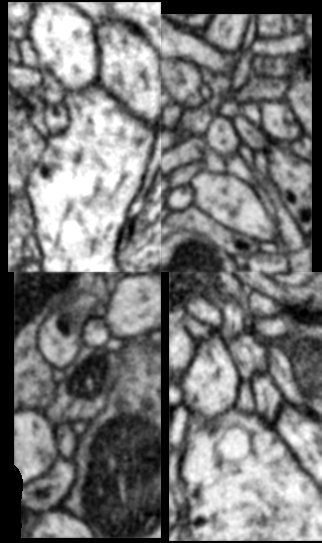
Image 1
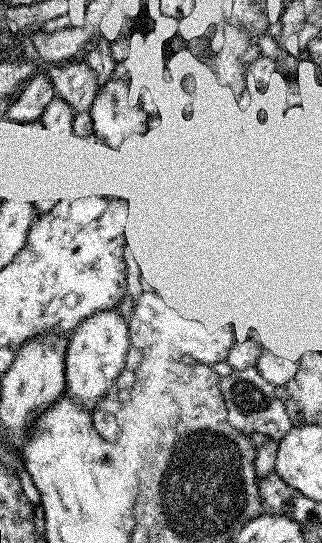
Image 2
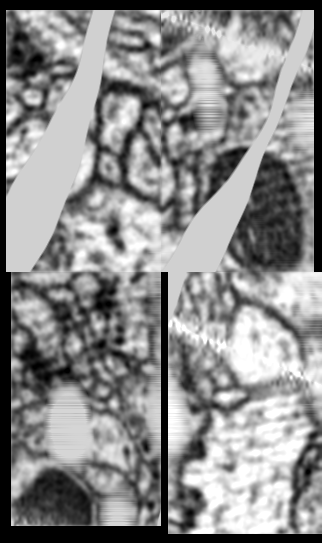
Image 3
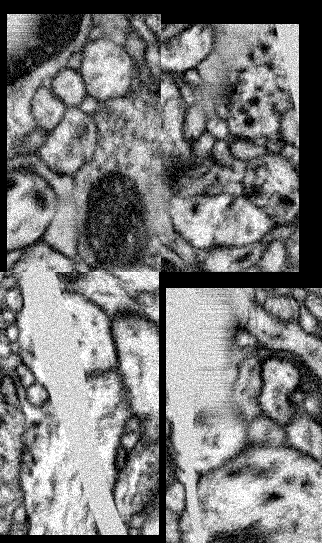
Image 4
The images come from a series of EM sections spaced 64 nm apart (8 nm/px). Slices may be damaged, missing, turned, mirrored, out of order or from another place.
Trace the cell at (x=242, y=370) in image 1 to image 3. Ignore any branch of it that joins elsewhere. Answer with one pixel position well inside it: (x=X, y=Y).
(x=120, y=112)

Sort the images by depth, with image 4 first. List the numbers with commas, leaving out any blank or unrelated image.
4, 3, 2, 1

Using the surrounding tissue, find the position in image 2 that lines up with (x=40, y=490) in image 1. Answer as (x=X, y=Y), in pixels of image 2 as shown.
(x=292, y=501)

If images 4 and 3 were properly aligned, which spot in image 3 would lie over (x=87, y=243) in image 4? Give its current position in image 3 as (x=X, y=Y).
(x=246, y=234)

